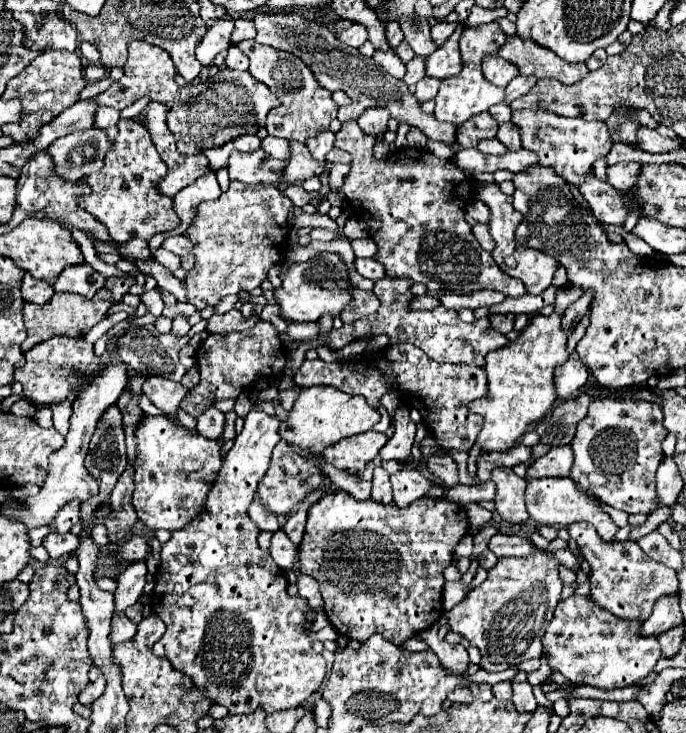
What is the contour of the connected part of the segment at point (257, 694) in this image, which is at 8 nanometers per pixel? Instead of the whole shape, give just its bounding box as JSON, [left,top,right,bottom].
[153,408,339,714]

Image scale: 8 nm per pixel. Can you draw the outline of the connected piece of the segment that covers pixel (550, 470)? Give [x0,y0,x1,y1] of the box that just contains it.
[525,446,573,480]

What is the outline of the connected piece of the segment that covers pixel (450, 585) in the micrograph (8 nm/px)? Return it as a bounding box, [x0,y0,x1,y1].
[443,580,471,610]

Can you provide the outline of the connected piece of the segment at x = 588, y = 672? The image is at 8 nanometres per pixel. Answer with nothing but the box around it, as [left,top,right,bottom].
[543,596,661,690]

